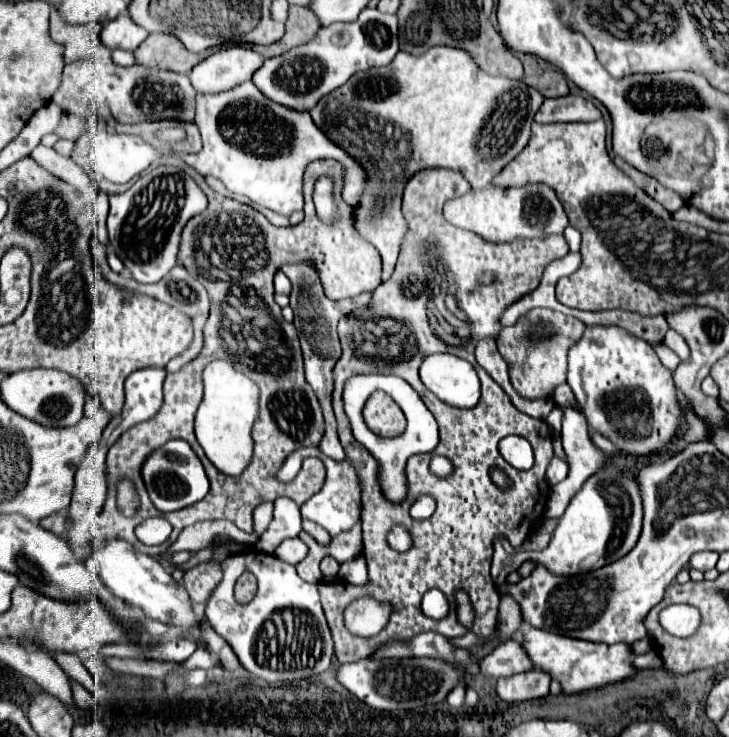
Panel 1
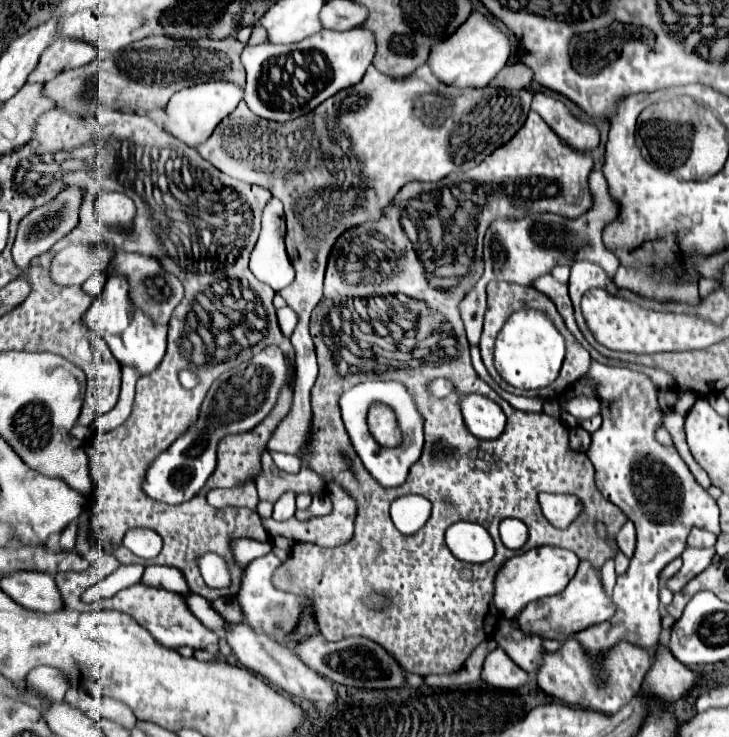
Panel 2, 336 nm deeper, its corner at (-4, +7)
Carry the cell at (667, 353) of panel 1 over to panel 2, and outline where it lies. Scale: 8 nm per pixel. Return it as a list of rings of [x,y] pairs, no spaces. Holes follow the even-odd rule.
[[[690,392],[681,395],[679,401],[676,403],[674,410],[678,411],[681,415],[686,415],[692,408],[696,400],[696,396]]]

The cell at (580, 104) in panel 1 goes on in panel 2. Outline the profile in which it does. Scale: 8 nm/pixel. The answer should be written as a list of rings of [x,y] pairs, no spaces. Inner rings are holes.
[[[536,93],[532,109],[554,129],[558,135],[582,151],[596,149],[600,141],[600,131],[596,125],[578,119],[562,101],[548,93]]]

